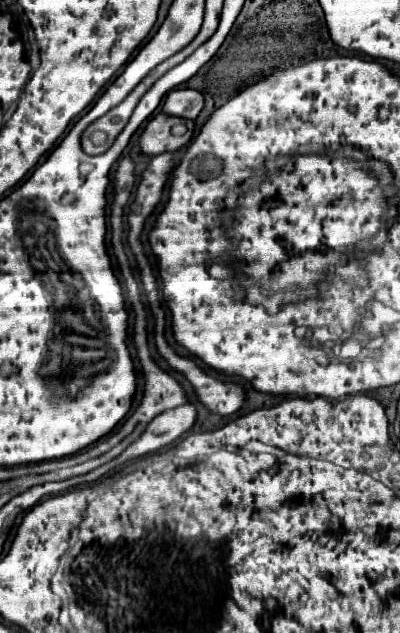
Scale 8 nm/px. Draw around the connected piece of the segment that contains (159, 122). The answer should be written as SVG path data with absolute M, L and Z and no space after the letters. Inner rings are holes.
M158 113L140 135L140 151L148 157L160 153L174 153L188 145L194 133L194 121L182 117L168 117ZM180 131L180 133L178 133Z

